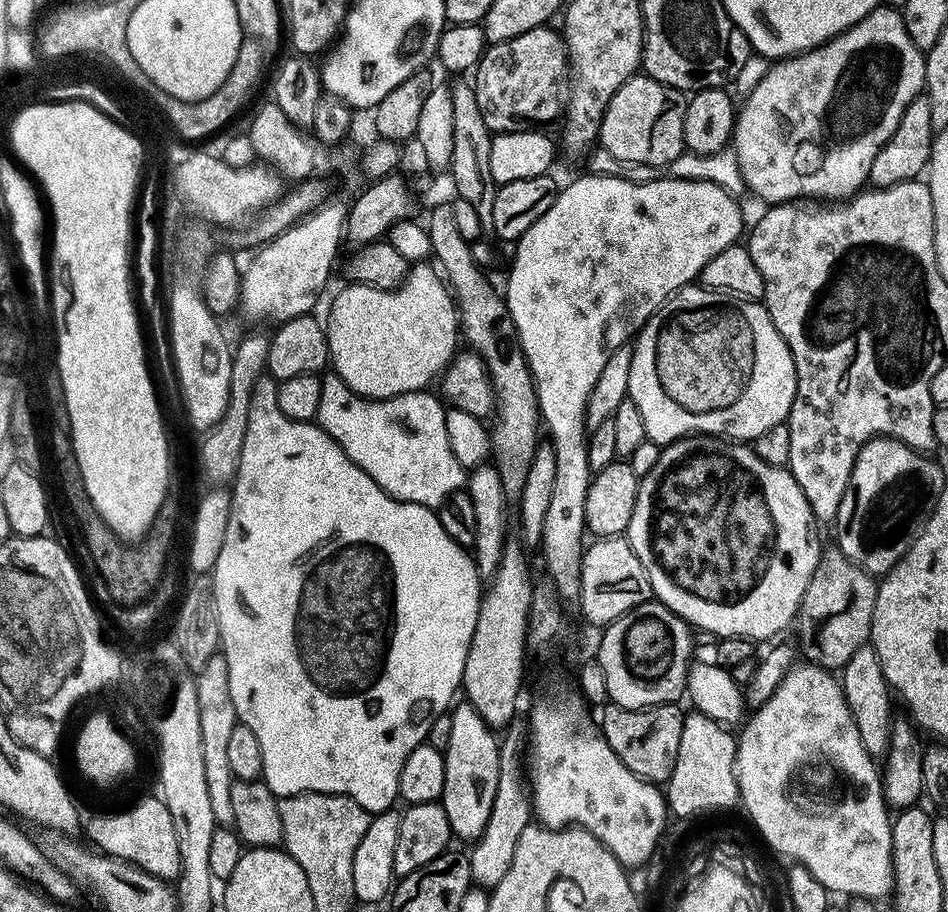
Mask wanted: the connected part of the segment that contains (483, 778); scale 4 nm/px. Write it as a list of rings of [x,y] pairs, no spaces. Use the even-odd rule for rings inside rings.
[[[460,703],[451,709],[447,717],[448,745],[442,748],[445,764],[442,803],[446,818],[450,818],[453,837],[457,841],[476,842],[486,830],[487,818],[494,805],[495,790],[498,789],[501,741],[472,704]]]

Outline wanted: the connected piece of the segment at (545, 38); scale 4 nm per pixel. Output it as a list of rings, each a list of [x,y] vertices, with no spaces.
[[[552,26],[526,30],[518,38],[488,44],[484,56],[474,69],[474,87],[482,119],[492,134],[502,132],[527,132],[533,126],[544,126],[551,120],[559,121],[566,107],[566,97],[570,91],[570,65],[568,47],[564,45],[563,35]]]

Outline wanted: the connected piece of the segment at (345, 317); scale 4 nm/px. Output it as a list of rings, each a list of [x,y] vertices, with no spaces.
[[[419,262],[413,263],[408,269],[408,275],[404,277],[400,287],[387,292],[386,290],[378,290],[372,288],[369,284],[358,284],[355,282],[347,285],[349,288],[344,288],[332,300],[332,309],[328,312],[328,320],[326,319],[326,331],[328,334],[328,359],[330,368],[335,375],[342,378],[342,382],[346,382],[346,386],[351,392],[358,396],[365,396],[368,400],[385,400],[391,396],[398,394],[406,394],[407,392],[419,392],[429,387],[428,383],[435,381],[437,377],[447,368],[453,356],[458,351],[456,345],[456,336],[458,340],[458,313],[456,310],[456,301],[450,291],[449,285],[442,279],[441,273],[437,271],[431,263]]]

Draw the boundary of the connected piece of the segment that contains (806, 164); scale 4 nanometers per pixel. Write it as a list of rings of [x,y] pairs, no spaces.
[[[881,6],[870,14],[866,14],[866,18],[862,18],[862,22],[850,26],[833,40],[819,44],[817,48],[811,48],[809,52],[800,52],[796,56],[775,61],[760,77],[760,81],[753,86],[752,91],[743,97],[744,105],[741,103],[736,113],[734,151],[743,187],[749,188],[758,199],[765,200],[763,203],[768,206],[796,202],[801,197],[819,198],[824,202],[843,202],[855,196],[865,187],[870,174],[870,162],[874,162],[874,158],[878,158],[878,150],[890,138],[890,134],[894,134],[894,130],[898,130],[898,122],[902,118],[906,106],[910,106],[910,102],[914,102],[914,98],[924,92],[924,58],[925,53],[910,40],[910,36],[906,32],[901,9]]]

